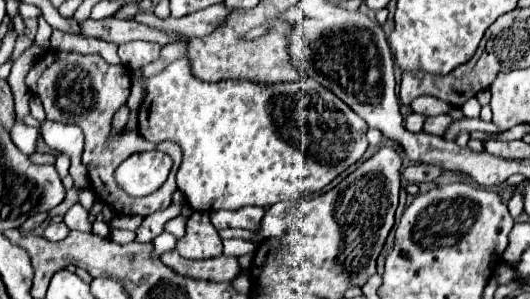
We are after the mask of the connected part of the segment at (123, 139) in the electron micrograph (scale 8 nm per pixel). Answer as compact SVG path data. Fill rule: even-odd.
M50 50L42 58L38 58L38 62L28 72L26 86L30 88L32 94L40 96L40 100L44 104L46 120L54 120L54 122L62 122L62 124L78 124L82 128L82 132L84 132L82 164L88 168L88 178L92 182L90 186L102 202L110 204L116 212L138 214L138 216L148 216L152 212L156 212L160 208L168 208L172 204L172 194L176 190L174 176L182 164L182 148L170 140L160 142L160 144L144 142L144 138L140 138L140 134L136 130L120 132L120 134L110 132L112 116L116 114L116 110L120 106L126 104L126 100L130 96L130 86L132 86L130 72L122 64L112 66L98 54L84 56L78 52ZM150 150L160 150L160 152L168 154L174 160L172 172L168 176L168 180L162 184L162 188L158 188L156 192L152 192L144 198L132 198L116 184L114 170L128 156L138 154L138 152L150 152Z

